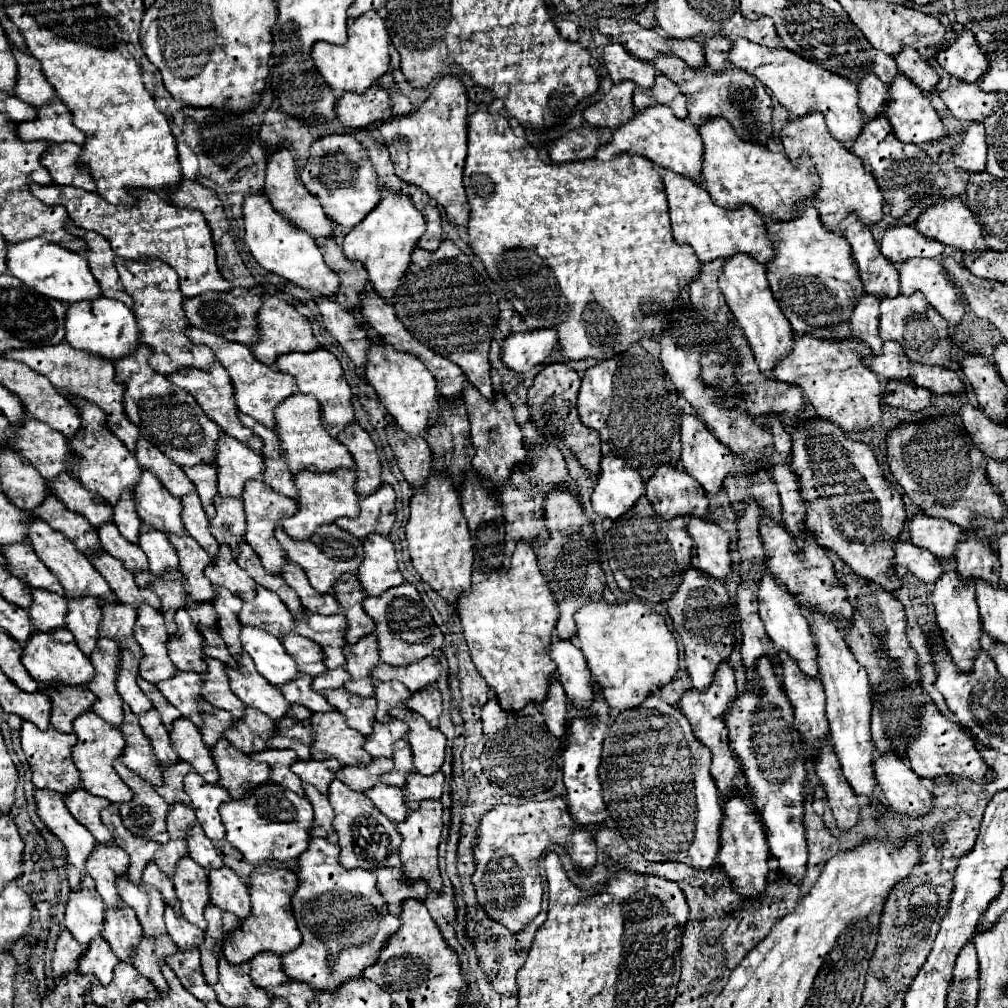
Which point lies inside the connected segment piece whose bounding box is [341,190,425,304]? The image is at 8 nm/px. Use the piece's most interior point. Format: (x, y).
(383, 242)

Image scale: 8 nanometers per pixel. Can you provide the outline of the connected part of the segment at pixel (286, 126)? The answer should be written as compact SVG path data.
M269 110L265 114L265 122L261 126L259 138L271 152L279 148L289 150L295 158L297 170L301 170L307 164L313 138L305 122L297 118L287 118L279 110Z

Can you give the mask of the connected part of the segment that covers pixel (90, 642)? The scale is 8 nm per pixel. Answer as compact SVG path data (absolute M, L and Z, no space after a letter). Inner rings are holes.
M67 596L67 618L65 626L75 636L75 642L83 650L85 656L89 656L97 644L97 624L99 624L99 606L97 600L91 596L73 598Z

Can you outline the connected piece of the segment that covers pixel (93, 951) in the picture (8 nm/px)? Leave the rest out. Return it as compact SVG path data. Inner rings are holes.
M99 936L99 938L93 938L89 942L85 954L79 960L79 970L81 972L93 972L101 984L109 984L113 978L113 968L117 962L119 962L119 958L115 958L111 946L107 946L103 936Z

